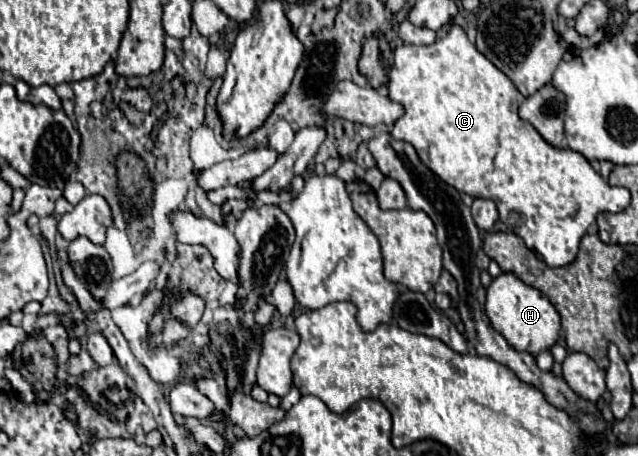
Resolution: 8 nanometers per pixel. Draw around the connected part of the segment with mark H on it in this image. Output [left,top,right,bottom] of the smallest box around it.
[486,274,560,356]

